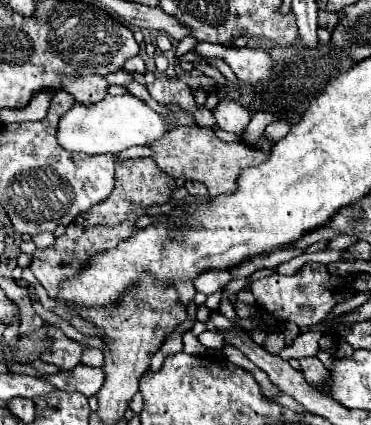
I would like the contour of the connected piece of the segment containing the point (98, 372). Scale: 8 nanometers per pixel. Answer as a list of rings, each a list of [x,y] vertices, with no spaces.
[[[78,364],[74,370],[70,372],[62,370],[60,374],[50,374],[46,380],[64,392],[80,392],[84,396],[96,396],[104,384],[104,370]]]

